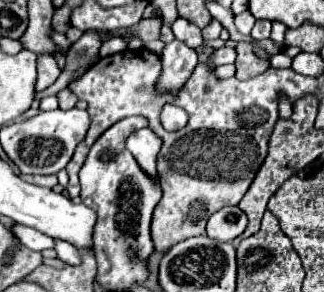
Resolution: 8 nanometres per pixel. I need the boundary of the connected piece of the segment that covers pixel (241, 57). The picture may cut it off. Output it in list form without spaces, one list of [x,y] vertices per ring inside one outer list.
[[[240,42],[236,46],[236,52],[238,52],[238,60],[236,60],[235,77],[239,80],[254,78],[264,73],[270,66],[268,58],[258,58],[254,54],[252,43]]]

